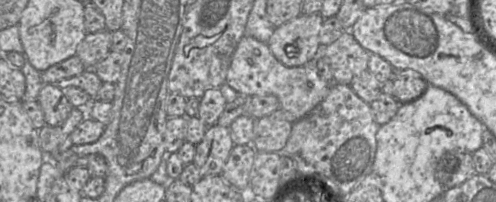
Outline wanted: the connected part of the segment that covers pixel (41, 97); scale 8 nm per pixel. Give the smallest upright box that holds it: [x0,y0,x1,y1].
[36,84,74,126]

